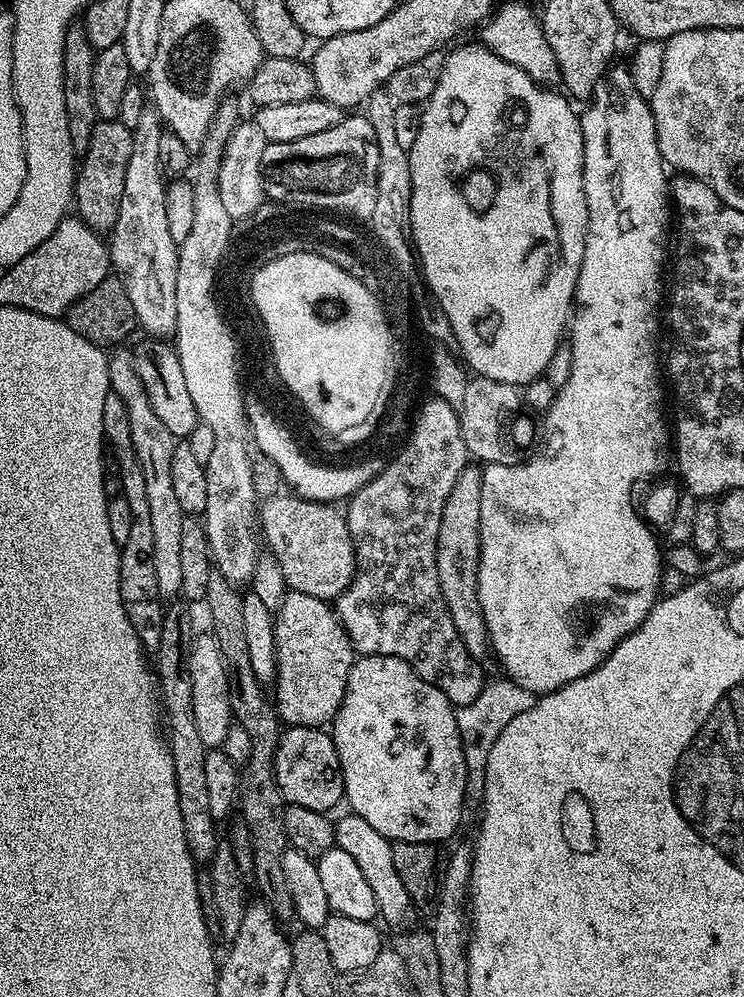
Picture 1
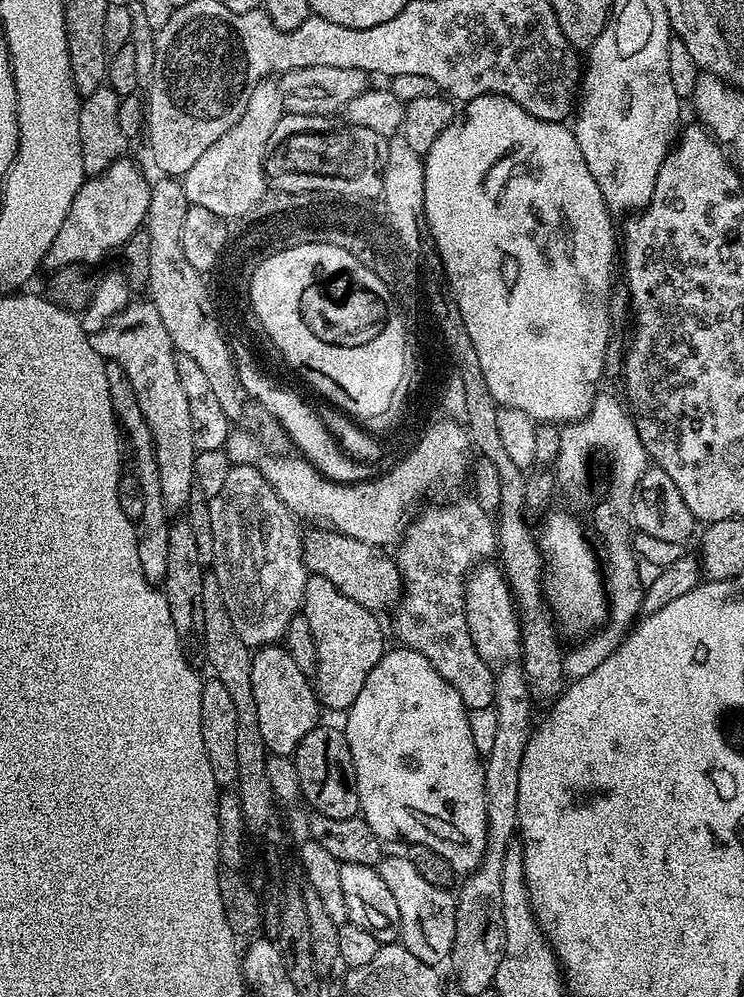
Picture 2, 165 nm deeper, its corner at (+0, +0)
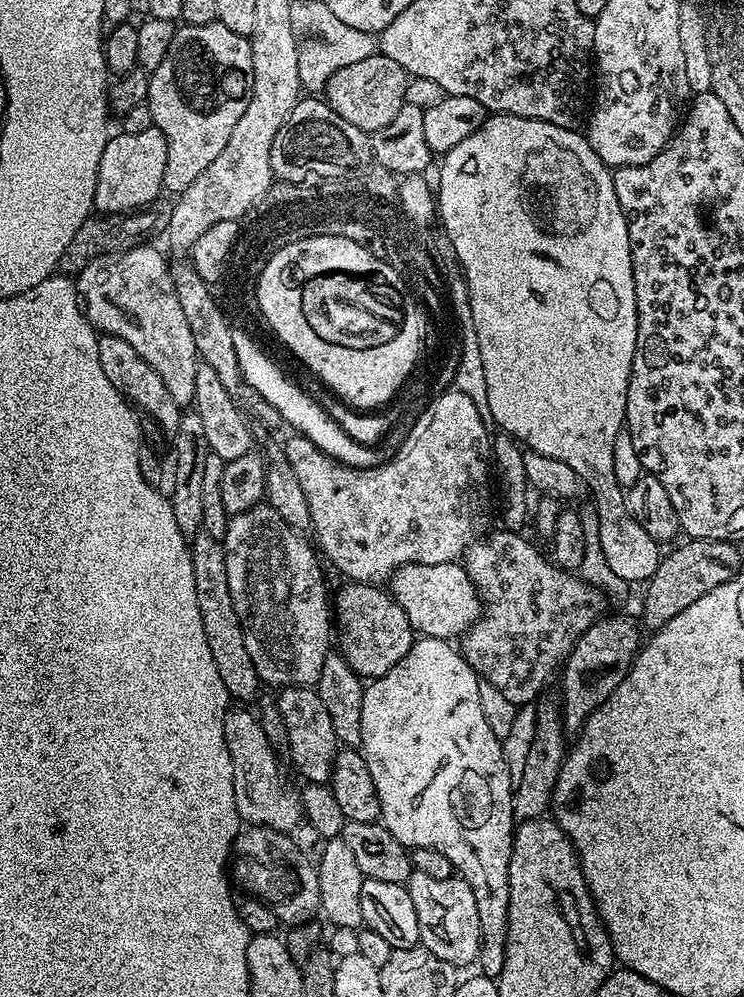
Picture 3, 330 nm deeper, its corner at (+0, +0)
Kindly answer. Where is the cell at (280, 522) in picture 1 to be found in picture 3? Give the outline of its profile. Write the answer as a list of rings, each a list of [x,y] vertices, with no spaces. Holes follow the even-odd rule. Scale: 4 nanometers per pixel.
[[[460,562],[402,566],[390,577],[390,591],[398,606],[402,606],[406,618],[410,618],[413,633],[420,636],[455,641],[463,637],[482,615],[480,596]]]

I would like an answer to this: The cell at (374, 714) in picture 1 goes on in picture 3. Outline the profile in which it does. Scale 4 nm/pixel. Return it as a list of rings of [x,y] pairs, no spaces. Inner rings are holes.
[[[420,636],[413,639],[410,650],[402,662],[390,666],[384,676],[375,677],[365,687],[362,694],[362,742],[359,751],[364,755],[366,770],[370,770],[370,778],[374,778],[374,790],[378,790],[380,803],[380,820],[398,842],[411,850],[413,848],[429,848],[438,850],[438,854],[446,854],[450,858],[455,875],[465,880],[474,890],[474,902],[478,905],[478,922],[480,923],[480,954],[478,968],[483,975],[498,978],[502,974],[502,962],[506,950],[506,930],[508,929],[508,910],[510,892],[510,854],[512,853],[512,834],[514,831],[514,817],[512,815],[512,790],[510,786],[510,772],[507,770],[503,758],[501,740],[490,730],[486,722],[486,714],[482,714],[482,702],[478,698],[478,686],[481,679],[476,671],[466,662],[463,651],[455,643]]]

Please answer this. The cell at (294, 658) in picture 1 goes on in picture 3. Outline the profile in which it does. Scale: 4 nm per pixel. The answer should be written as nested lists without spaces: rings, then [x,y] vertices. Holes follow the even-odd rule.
[[[345,583],[340,592],[340,645],[338,651],[344,661],[361,678],[384,676],[410,650],[414,633],[410,618],[398,606],[391,591],[374,584]]]

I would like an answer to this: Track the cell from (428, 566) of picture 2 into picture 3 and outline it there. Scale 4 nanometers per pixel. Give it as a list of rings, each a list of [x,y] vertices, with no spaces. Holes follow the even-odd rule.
[[[494,532],[491,533],[492,540],[477,540],[462,557],[463,566],[476,587],[482,605],[480,619],[462,637],[462,651],[466,662],[481,680],[490,682],[490,686],[510,698],[512,704],[531,705],[547,689],[544,687],[547,686],[548,679],[561,671],[581,634],[601,619],[606,596],[579,575],[557,566],[547,555],[544,557],[530,541],[523,540],[518,533]]]

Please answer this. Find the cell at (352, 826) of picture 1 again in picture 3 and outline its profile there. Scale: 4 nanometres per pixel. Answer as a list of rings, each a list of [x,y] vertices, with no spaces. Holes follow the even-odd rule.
[[[413,871],[406,887],[410,894],[410,902],[414,902],[414,911],[418,914],[418,934],[424,949],[434,954],[434,958],[442,958],[442,962],[450,962],[458,970],[464,970],[467,964],[475,965],[480,954],[480,923],[478,905],[474,902],[474,890],[470,890],[468,883],[455,875],[443,880]]]

